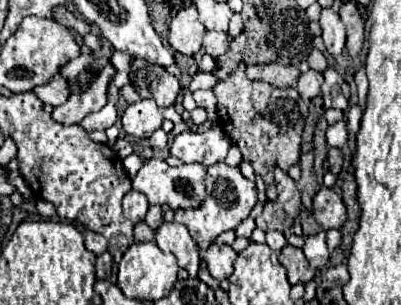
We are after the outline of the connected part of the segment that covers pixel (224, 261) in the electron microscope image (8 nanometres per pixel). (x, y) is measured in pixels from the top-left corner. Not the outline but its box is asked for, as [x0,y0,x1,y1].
[203,245,237,281]

